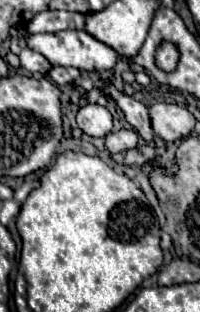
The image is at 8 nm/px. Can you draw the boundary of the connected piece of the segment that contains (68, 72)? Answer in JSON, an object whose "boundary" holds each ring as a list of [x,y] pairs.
{"boundary":[[[57,66],[55,72],[49,72],[51,80],[53,80],[55,84],[59,84],[59,86],[63,86],[63,84],[71,84],[73,80],[79,78],[79,74],[81,74],[81,72],[79,72],[77,68],[63,68],[63,66]]]}

